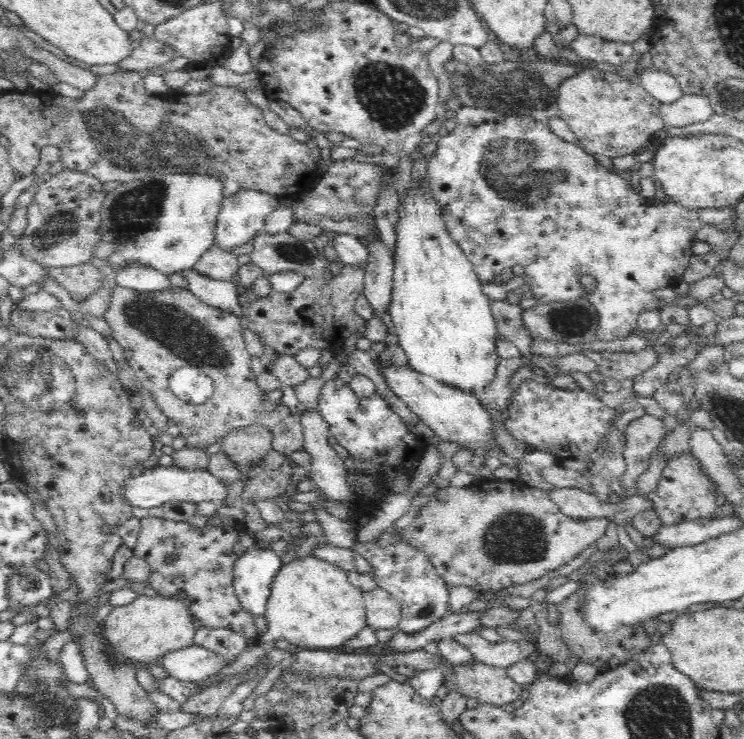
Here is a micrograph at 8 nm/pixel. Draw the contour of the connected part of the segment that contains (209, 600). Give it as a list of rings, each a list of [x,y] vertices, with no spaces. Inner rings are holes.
[[[148,516],[141,520],[133,553],[146,560],[150,568],[148,591],[180,602],[204,627],[230,628],[255,642],[259,631],[252,616],[240,607],[233,579],[235,564],[257,544],[256,532],[248,528],[244,516],[236,516],[236,520],[228,520],[228,524],[204,524],[204,528]]]

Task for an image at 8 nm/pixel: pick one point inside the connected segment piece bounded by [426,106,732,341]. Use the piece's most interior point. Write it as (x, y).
(509, 191)

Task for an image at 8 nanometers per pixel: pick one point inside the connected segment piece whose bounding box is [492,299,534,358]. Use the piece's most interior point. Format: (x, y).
(509, 317)

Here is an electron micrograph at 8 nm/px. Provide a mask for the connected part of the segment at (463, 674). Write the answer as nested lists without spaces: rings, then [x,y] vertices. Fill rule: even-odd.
[[[478,664],[471,667],[453,667],[455,675],[445,680],[448,689],[461,690],[468,696],[498,707],[522,703],[522,685],[512,680],[507,669]]]

